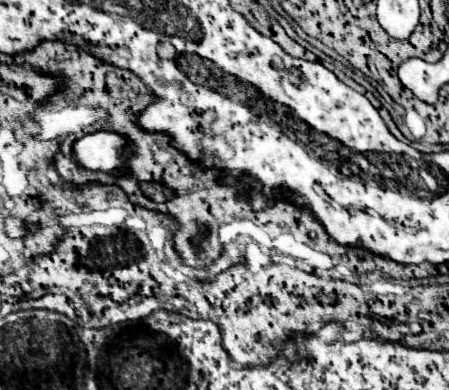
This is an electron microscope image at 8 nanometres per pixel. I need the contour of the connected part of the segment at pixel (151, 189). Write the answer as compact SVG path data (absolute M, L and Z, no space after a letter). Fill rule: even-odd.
M141 182L139 184L139 188L141 188L141 192L147 196L147 198L151 198L153 202L167 202L167 200L171 200L173 196L175 196L175 192L173 190L169 190L167 186L163 186L163 184L159 184L159 182Z

